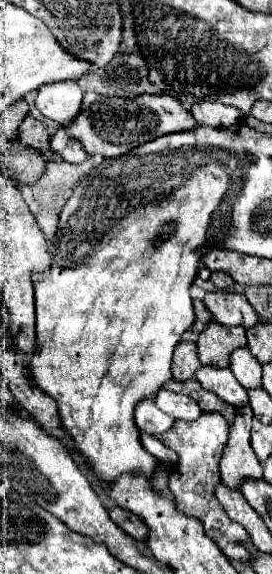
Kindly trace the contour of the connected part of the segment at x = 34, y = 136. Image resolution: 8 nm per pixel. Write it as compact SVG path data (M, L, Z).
M30 114L22 120L22 124L18 128L18 138L20 138L20 142L36 148L44 156L46 162L62 160L62 158L58 158L58 154L54 154L54 150L50 150L50 134L46 132L46 126L40 120L32 118Z

